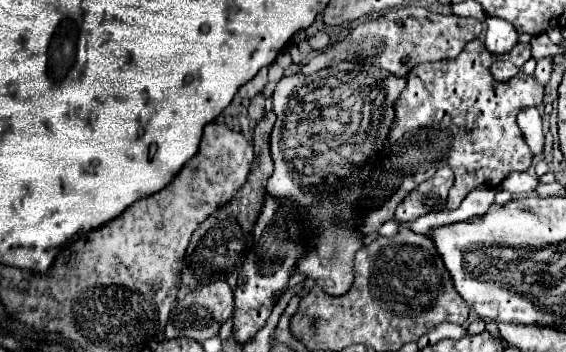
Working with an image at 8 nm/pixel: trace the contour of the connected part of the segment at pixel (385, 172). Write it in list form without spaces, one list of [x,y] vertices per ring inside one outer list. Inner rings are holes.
[[[475,38],[465,46],[465,50],[457,58],[423,62],[423,64],[417,64],[413,70],[409,70],[407,86],[395,104],[395,124],[389,134],[389,144],[397,144],[395,146],[397,150],[391,150],[387,158],[381,158],[373,166],[373,174],[369,178],[369,186],[373,186],[373,194],[369,198],[367,214],[361,224],[363,234],[377,232],[383,222],[393,220],[397,204],[401,204],[411,190],[415,190],[421,182],[425,182],[425,178],[431,178],[441,164],[449,164],[455,172],[455,186],[447,202],[449,210],[459,208],[459,204],[471,190],[495,188],[507,178],[509,172],[525,172],[531,166],[533,154],[525,144],[523,134],[517,126],[517,112],[527,106],[539,106],[543,102],[545,90],[535,80],[535,76],[527,76],[527,74],[513,76],[509,82],[493,80],[489,68],[499,58],[507,58],[515,66],[523,66],[531,58],[531,46],[519,42],[505,56],[495,56],[485,48],[485,44],[479,38]]]

